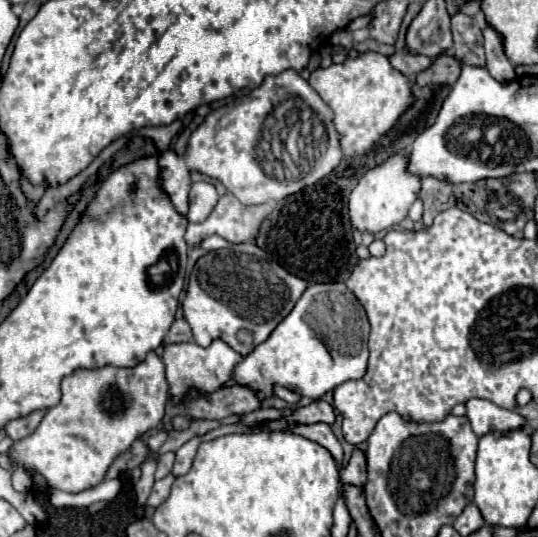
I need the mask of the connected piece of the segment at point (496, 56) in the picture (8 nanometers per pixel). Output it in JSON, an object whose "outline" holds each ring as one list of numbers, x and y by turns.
{"outline":[[484,25,482,29,484,35,484,49,486,49,486,69,488,73,498,81,498,83,510,83,516,79,514,65,504,53,502,47,502,37,492,25]]}

